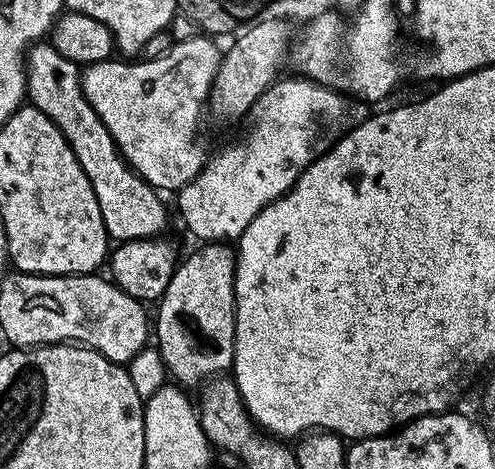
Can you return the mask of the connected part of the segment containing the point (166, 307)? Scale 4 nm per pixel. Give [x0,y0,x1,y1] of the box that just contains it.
[153,243,237,388]

